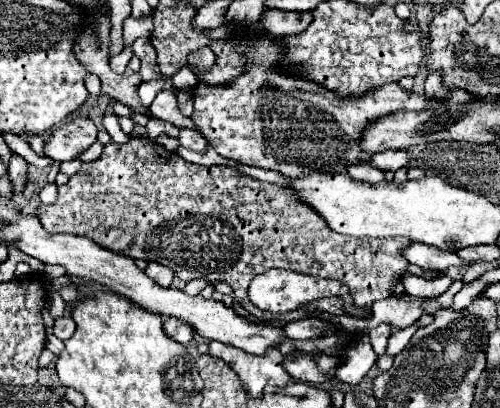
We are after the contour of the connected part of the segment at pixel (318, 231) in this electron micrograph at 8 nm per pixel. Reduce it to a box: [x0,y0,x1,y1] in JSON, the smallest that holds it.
[36,138,410,320]

